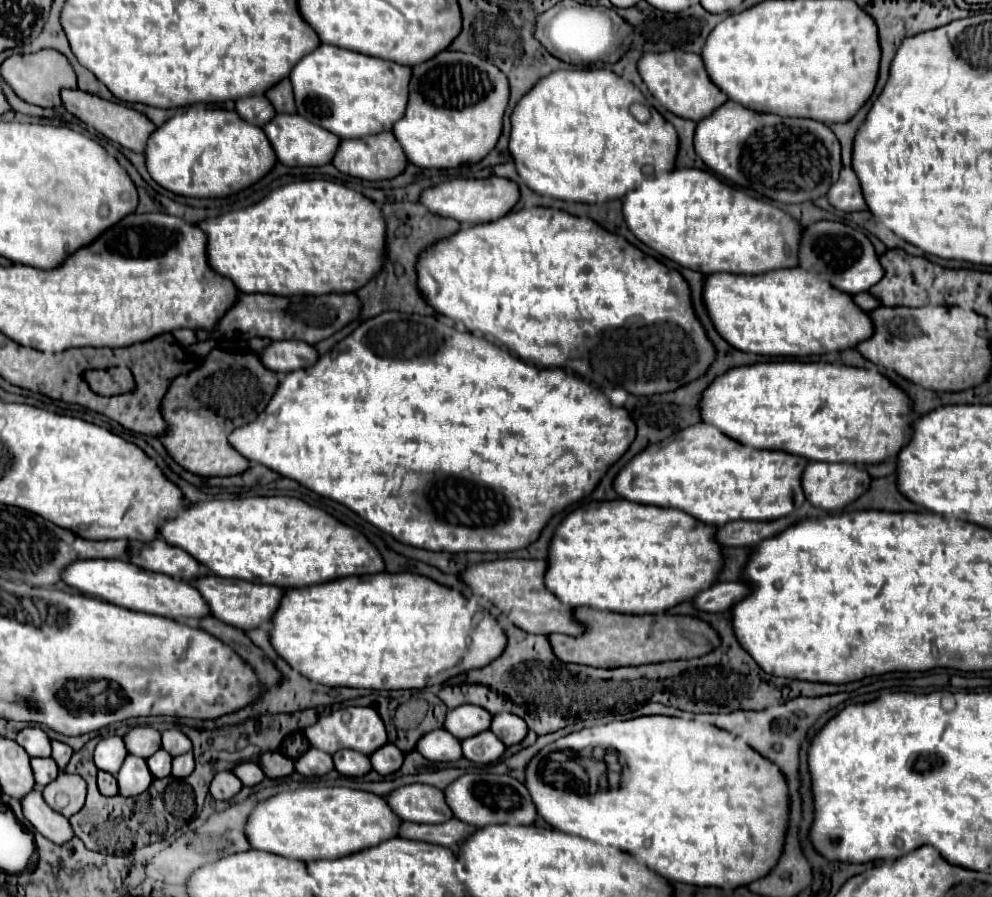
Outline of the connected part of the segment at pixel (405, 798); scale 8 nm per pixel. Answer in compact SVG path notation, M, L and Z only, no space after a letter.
M406 785L388 795L388 803L404 821L444 823L454 817L446 807L444 791L432 785Z

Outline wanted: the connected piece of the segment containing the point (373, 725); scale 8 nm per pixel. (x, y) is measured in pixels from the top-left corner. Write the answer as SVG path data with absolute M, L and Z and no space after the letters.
M346 707L346 709L338 709L322 719L318 719L318 723L314 723L312 727L308 727L306 737L310 741L312 747L326 751L326 753L336 753L338 749L354 749L360 751L364 755L374 753L376 749L380 749L382 745L386 745L386 729L384 723L380 719L380 715L370 709L370 707Z

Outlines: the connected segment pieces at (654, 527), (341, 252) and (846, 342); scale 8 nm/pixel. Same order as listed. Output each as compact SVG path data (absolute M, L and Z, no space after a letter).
M592 501L586 505L580 505L572 513L566 515L566 519L558 525L556 535L550 545L550 559L548 559L548 571L546 571L546 587L564 603L570 603L574 607L594 607L594 609L606 609L606 611L618 611L626 615L656 615L656 613L666 613L678 603L690 601L696 597L700 591L712 587L718 579L718 573L724 567L724 557L720 551L718 541L714 541L714 531L718 527L714 525L702 525L702 521L694 521L688 513L678 513L676 509L656 507L654 505L638 505L634 501Z
M296 181L290 185L284 185L276 191L272 191L262 203L256 203L252 207L230 211L226 215L220 215L216 219L206 219L198 223L198 227L208 235L208 261L214 271L234 281L234 285L242 293L270 293L270 295L298 295L298 293L310 293L310 295L324 295L324 293L354 293L358 285L366 285L374 273L378 273L378 265L382 265L382 245L386 245L386 221L382 221L380 207L364 197L362 193L348 189L340 183L332 181Z
M798 267L760 275L708 275L704 285L704 303L718 333L732 347L756 355L824 355L854 349L874 333L870 315L854 305L852 295L834 289L820 273Z

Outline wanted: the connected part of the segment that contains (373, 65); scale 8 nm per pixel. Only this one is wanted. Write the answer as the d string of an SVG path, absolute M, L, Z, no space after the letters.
M322 43L298 61L290 73L290 81L296 95L298 115L342 139L360 139L392 131L394 123L404 117L410 67Z

